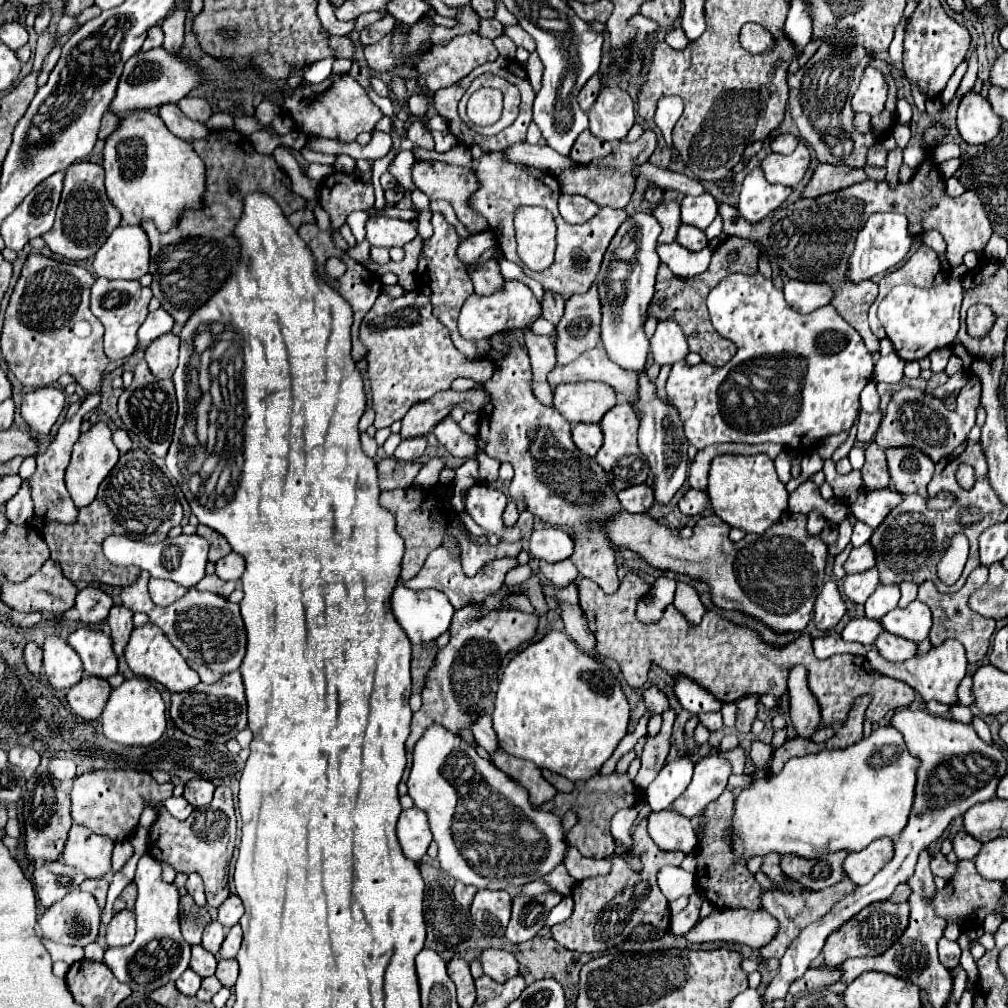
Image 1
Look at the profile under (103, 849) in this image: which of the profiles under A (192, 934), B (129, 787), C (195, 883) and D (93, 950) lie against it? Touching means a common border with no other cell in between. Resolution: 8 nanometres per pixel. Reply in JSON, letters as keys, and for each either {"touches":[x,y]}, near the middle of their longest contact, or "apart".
{"A":"apart","B":{"touches":[95,832]},"C":"apart","D":"apart"}

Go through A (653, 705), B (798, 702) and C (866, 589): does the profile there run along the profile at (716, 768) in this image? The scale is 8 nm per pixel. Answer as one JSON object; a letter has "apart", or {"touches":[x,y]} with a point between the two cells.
{"A":"apart","B":"apart","C":"apart"}

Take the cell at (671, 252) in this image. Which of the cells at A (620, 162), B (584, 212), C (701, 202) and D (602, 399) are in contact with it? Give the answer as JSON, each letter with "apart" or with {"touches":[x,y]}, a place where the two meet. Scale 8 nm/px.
{"A":"apart","B":"apart","C":"apart","D":"apart"}

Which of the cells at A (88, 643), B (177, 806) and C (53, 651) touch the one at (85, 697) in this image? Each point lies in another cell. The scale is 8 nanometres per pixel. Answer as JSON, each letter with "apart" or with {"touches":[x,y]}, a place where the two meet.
{"A":{"touches":[97,676]},"B":"apart","C":{"touches":[75,683]}}

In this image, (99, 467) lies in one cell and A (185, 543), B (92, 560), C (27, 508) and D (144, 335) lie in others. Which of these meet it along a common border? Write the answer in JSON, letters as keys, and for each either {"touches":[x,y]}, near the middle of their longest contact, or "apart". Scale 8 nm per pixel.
{"A":"apart","B":{"touches":[100,484]},"C":"apart","D":"apart"}

